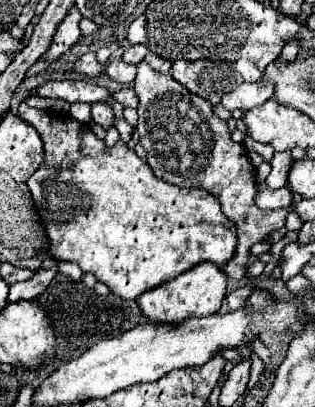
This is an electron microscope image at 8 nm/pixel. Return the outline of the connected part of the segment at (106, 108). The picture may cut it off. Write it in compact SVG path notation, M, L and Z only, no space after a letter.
M93 102L91 104L91 116L97 124L101 124L103 128L109 128L115 120L113 116L113 108L107 102Z

